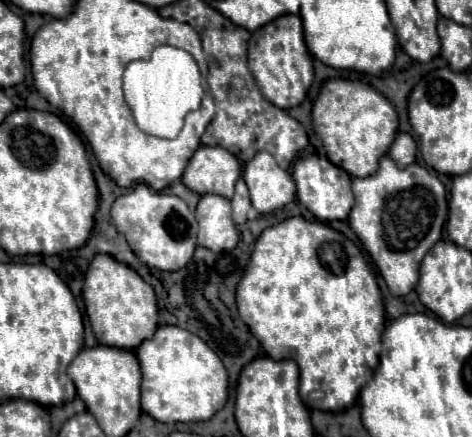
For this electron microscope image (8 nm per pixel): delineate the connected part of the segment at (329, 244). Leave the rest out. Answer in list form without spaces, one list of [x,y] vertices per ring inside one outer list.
[[[289,217],[269,229],[265,229],[261,233],[261,237],[257,239],[247,271],[243,275],[243,279],[239,281],[237,286],[237,309],[241,319],[245,321],[245,325],[251,329],[251,333],[259,339],[261,347],[267,351],[267,355],[271,359],[293,359],[299,365],[301,371],[301,385],[299,385],[299,393],[303,397],[303,401],[307,403],[307,407],[311,409],[323,409],[323,411],[343,411],[347,407],[351,407],[359,395],[359,389],[373,377],[375,367],[379,365],[379,351],[381,351],[381,333],[385,327],[385,309],[383,309],[383,299],[381,299],[381,291],[377,287],[375,275],[369,271],[367,261],[363,257],[363,253],[359,251],[359,247],[345,239],[341,233],[337,233],[335,229],[331,229],[329,225],[321,223],[321,221],[307,221],[303,217]]]

